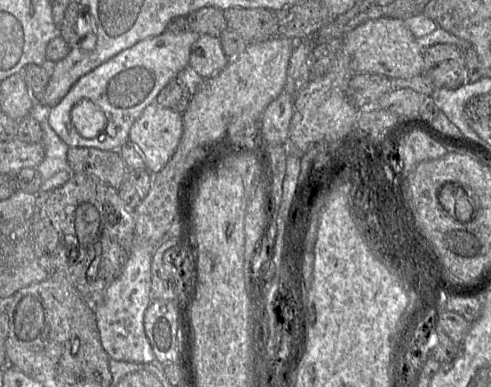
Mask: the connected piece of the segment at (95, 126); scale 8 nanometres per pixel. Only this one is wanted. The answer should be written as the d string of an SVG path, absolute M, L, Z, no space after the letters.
M82 99L73 106L71 122L77 132L86 139L100 135L108 124L104 112L89 99Z

